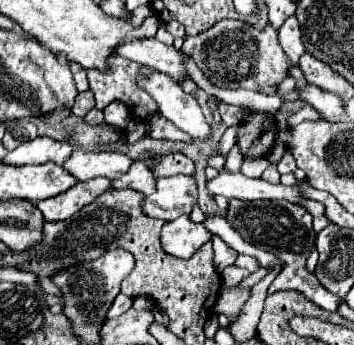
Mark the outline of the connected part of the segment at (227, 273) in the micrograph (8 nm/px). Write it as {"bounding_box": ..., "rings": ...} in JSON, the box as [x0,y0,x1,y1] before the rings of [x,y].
{"bounding_box":[221,265,249,287],"rings":[[[229,265],[229,269],[223,269],[223,271],[221,271],[221,281],[223,281],[223,285],[227,285],[227,287],[235,287],[235,285],[239,285],[247,275],[249,275],[247,269],[237,267],[237,265]]]}

